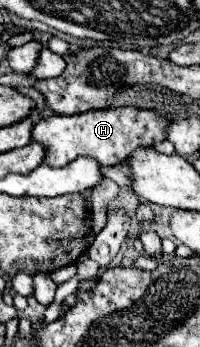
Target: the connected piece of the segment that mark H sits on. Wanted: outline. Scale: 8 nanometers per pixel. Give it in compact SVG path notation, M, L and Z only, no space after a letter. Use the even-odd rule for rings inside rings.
M132 106L124 108L106 108L106 110L90 110L78 116L50 116L42 118L32 128L32 140L40 142L46 148L44 164L50 166L66 166L78 156L96 158L102 166L114 166L122 162L134 148L152 146L166 140L168 118L158 116L152 110L140 110Z

